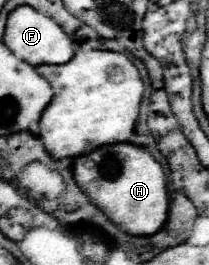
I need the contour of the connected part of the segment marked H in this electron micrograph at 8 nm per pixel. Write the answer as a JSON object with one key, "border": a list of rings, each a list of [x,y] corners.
{"border":[[[119,142],[99,146],[97,150],[75,158],[73,178],[89,200],[127,234],[151,236],[167,220],[169,196],[161,164],[141,146]]]}

